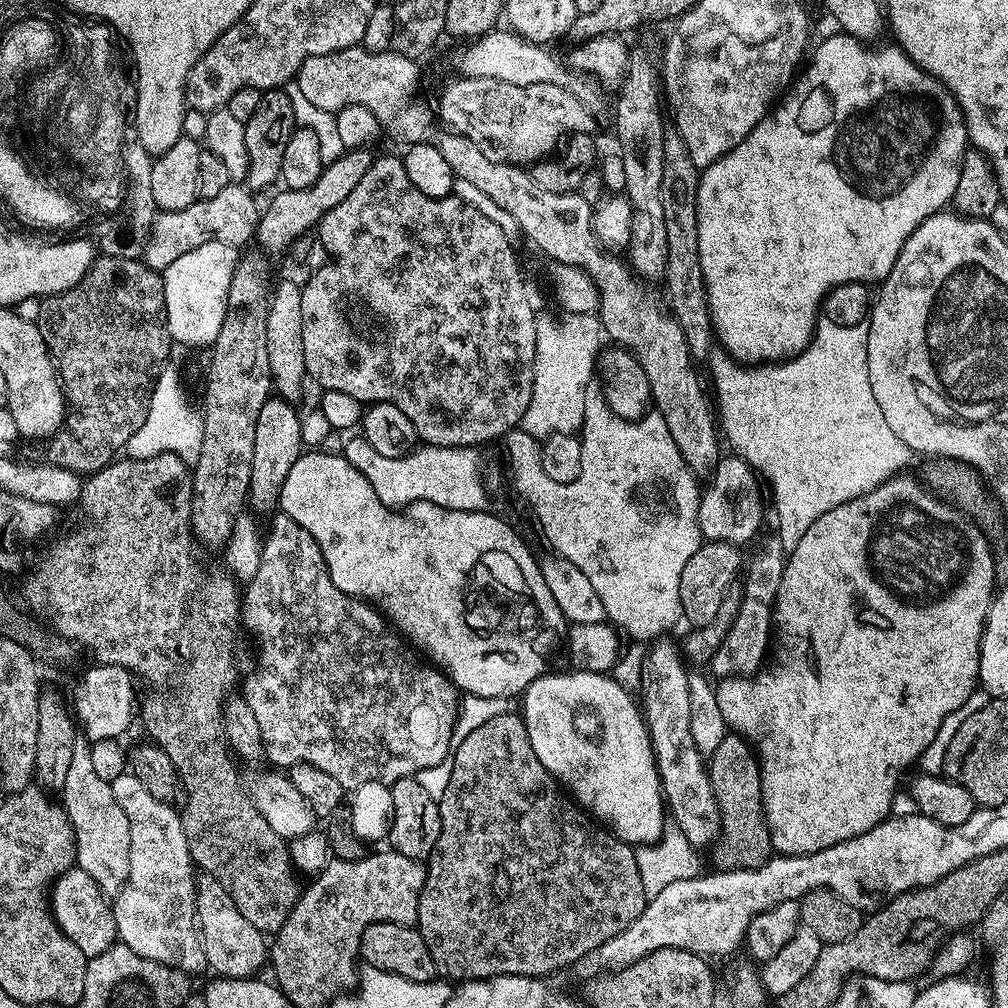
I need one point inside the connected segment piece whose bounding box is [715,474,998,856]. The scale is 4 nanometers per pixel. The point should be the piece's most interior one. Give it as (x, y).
(882, 605)

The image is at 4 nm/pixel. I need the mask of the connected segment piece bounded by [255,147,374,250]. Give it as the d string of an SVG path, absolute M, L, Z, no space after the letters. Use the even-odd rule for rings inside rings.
M367 147L345 151L333 164L325 167L324 173L318 178L318 182L314 182L314 186L302 190L280 190L280 193L269 202L268 213L265 216L263 213L259 217L255 239L261 240L265 244L265 249L288 250L299 236L311 233L319 225L320 219L330 210L334 210L338 202L350 198L350 190L354 190L354 186L362 182L362 176L370 170L374 161L373 154L368 151Z

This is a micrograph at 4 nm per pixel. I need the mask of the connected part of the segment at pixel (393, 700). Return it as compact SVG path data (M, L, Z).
M276 514L272 525L269 528L267 525L262 562L258 566L258 574L254 574L254 578L247 581L246 591L242 596L242 616L247 627L249 624L254 628L264 642L264 652L258 672L256 676L245 682L242 692L250 709L254 712L254 717L258 720L259 729L264 739L265 754L269 761L273 760L274 763L281 764L284 768L290 767L291 764L300 764L296 766L307 766L309 769L317 768L330 774L330 778L336 779L337 782L342 782L345 790L353 790L362 786L364 782L380 782L390 786L396 780L415 776L423 768L432 768L438 762L449 759L454 748L452 731L458 715L456 685L439 668L421 659L417 649L409 646L403 636L393 631L389 621L371 604L355 600L353 596L347 596L345 592L338 590L338 586L334 586L318 542L314 542L311 534L302 526L298 526L298 522L294 522L294 518Z

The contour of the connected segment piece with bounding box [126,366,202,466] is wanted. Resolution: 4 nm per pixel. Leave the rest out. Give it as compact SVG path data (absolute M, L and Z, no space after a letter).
M169 366L162 370L162 374L156 380L156 389L152 392L150 406L146 414L146 422L138 426L140 436L136 440L130 438L126 449L127 455L133 460L145 460L154 458L163 452L178 454L189 466L195 466L198 462L198 454L202 454L202 416L199 411L192 409L188 401L188 392L180 381L180 372L175 366Z

